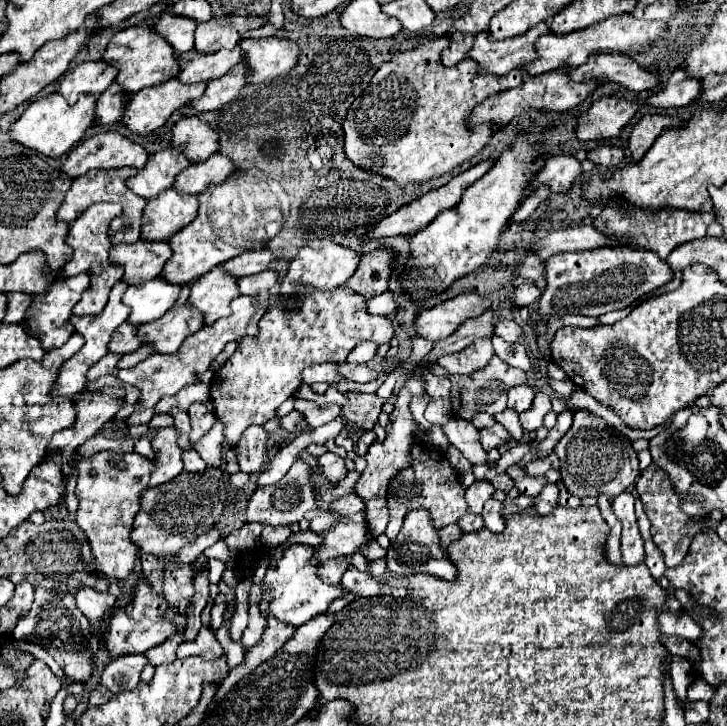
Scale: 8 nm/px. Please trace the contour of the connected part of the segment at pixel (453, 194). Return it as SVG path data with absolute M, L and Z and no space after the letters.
M483 160L483 162L475 164L475 166L471 166L469 170L465 170L465 172L461 172L461 174L457 174L449 184L445 184L445 186L441 186L441 188L437 188L437 190L427 192L425 196L421 196L421 198L413 200L411 204L403 204L397 212L393 212L391 216L383 218L383 220L373 228L373 238L393 236L393 234L419 232L419 230L421 230L421 228L425 228L431 220L435 220L443 210L449 210L449 208L457 206L457 204L459 204L459 200L461 200L461 194L465 192L465 188L469 188L475 180L479 180L479 178L481 178L481 176L483 176L491 166L493 166L493 160Z

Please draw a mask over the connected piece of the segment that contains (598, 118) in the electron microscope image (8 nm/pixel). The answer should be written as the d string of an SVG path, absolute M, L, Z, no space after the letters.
M603 96L599 100L595 100L595 104L589 106L587 114L579 118L577 122L577 136L579 140L603 140L603 138L613 138L619 136L621 128L633 118L633 114L637 112L641 102L627 102L615 96Z

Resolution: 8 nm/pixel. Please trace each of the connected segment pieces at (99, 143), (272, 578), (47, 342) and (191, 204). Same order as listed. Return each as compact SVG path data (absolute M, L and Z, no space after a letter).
M101 132L93 138L87 138L81 142L67 158L67 162L61 166L61 170L71 176L83 176L91 168L143 168L149 154L145 146L131 142L127 136L119 132Z
M295 544L291 548L287 548L283 558L277 562L277 568L267 570L267 574L263 578L263 584L273 588L273 600L269 606L269 614L277 616L283 622L291 622L295 626L301 626L307 620L311 620L313 616L323 614L333 600L345 596L347 590L341 584L331 586L321 580L319 566L321 566L321 562L317 558L317 546Z
M91 274L65 278L63 282L55 282L55 286L51 286L47 294L41 294L39 298L35 298L35 302L31 302L31 314L27 314L27 328L31 330L31 334L43 340L45 350L59 348L73 334L73 324L69 318L73 314L73 306L81 300L81 294L89 288L89 282L91 282Z
M167 190L155 198L151 198L143 210L143 232L141 238L145 240L169 240L171 234L187 226L197 214L197 196L195 194L181 194L177 190Z

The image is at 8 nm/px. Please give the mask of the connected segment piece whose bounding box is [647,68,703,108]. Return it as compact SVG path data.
M677 68L671 78L667 80L665 88L661 88L655 96L647 100L647 104L657 108L671 108L671 106L687 106L703 92L701 78L691 78L687 70Z

